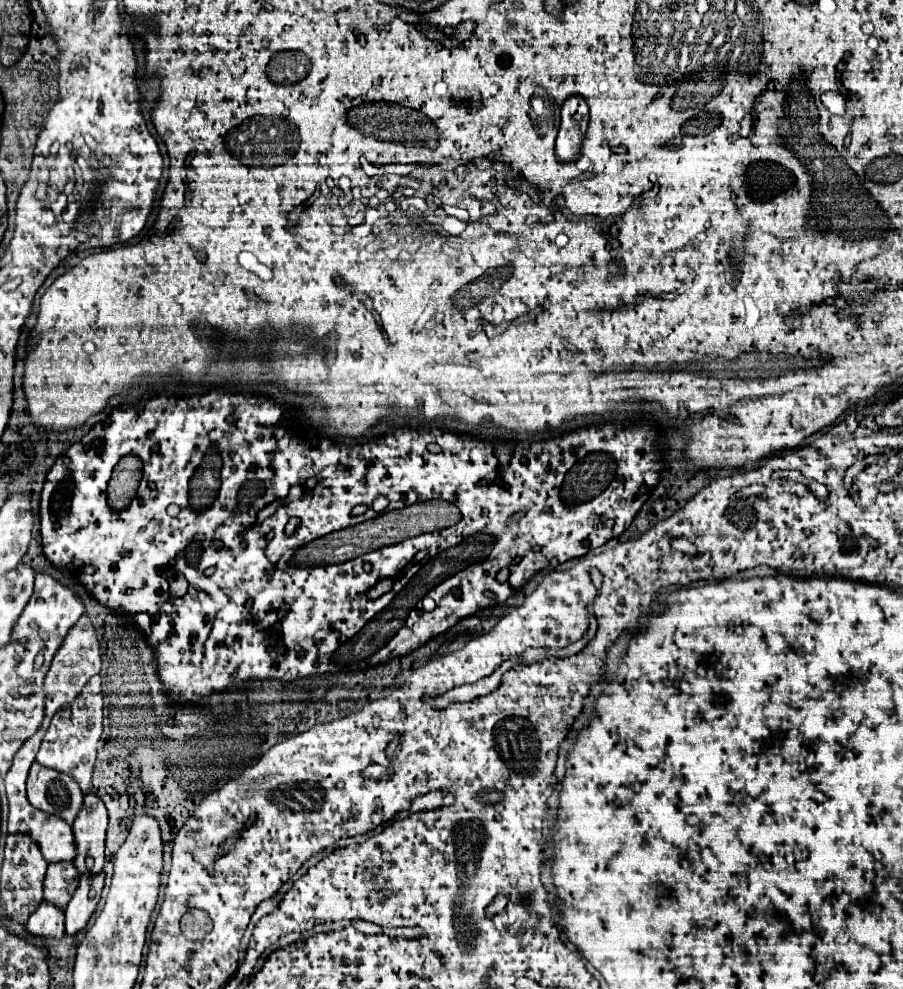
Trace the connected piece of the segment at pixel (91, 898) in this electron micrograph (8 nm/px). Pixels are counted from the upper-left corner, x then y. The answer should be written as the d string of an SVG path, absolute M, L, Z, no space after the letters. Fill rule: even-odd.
M83 873L81 875L81 883L77 887L77 891L73 893L69 905L65 907L65 917L67 917L67 935L75 935L79 933L87 921L91 919L99 899L101 899L101 891L103 891L103 881L105 881L105 873Z

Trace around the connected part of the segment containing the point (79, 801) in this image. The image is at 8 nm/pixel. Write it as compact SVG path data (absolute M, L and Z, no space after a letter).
M37 761L27 777L27 797L33 807L55 813L67 819L67 823L75 821L83 805L83 791L71 775L43 767Z

